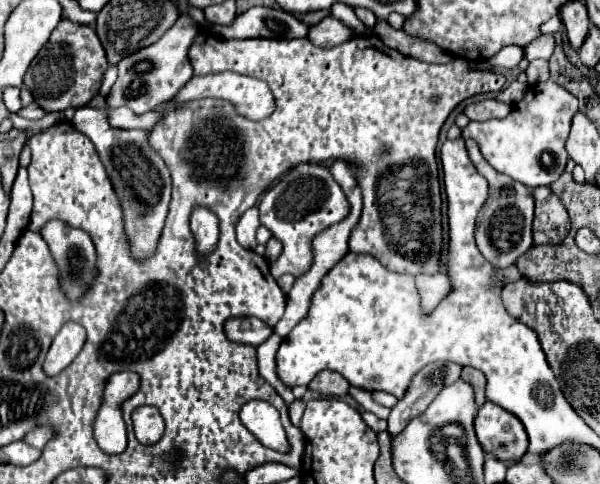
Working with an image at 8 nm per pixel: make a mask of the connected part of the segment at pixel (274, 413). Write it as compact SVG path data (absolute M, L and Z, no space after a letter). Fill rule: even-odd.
M250 400L248 404L244 404L242 412L240 412L242 424L268 448L278 450L288 454L288 440L286 440L286 432L280 424L280 414L278 410L262 400Z

